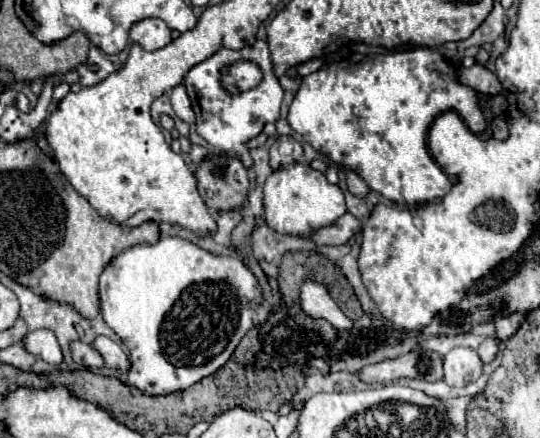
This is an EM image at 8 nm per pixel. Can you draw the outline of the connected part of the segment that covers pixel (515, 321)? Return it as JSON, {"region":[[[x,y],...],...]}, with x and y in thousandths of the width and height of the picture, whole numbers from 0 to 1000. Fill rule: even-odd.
{"region":[[[963,712],[952,715],[943,724],[920,724],[920,728],[913,728],[917,742],[920,742],[920,769],[935,779],[935,774],[941,774],[957,758],[970,728],[970,717]]]}

